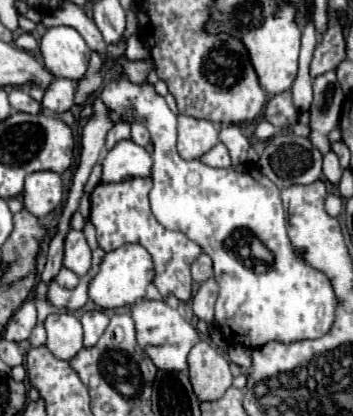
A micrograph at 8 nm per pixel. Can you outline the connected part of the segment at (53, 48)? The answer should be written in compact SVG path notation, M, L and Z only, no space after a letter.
M49 27L41 39L41 55L53 77L81 79L87 71L91 49L73 27Z

